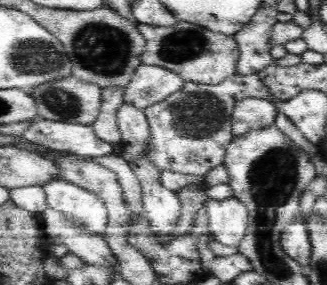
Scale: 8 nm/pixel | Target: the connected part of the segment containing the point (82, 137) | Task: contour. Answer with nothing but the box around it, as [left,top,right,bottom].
[22,119,113,157]

